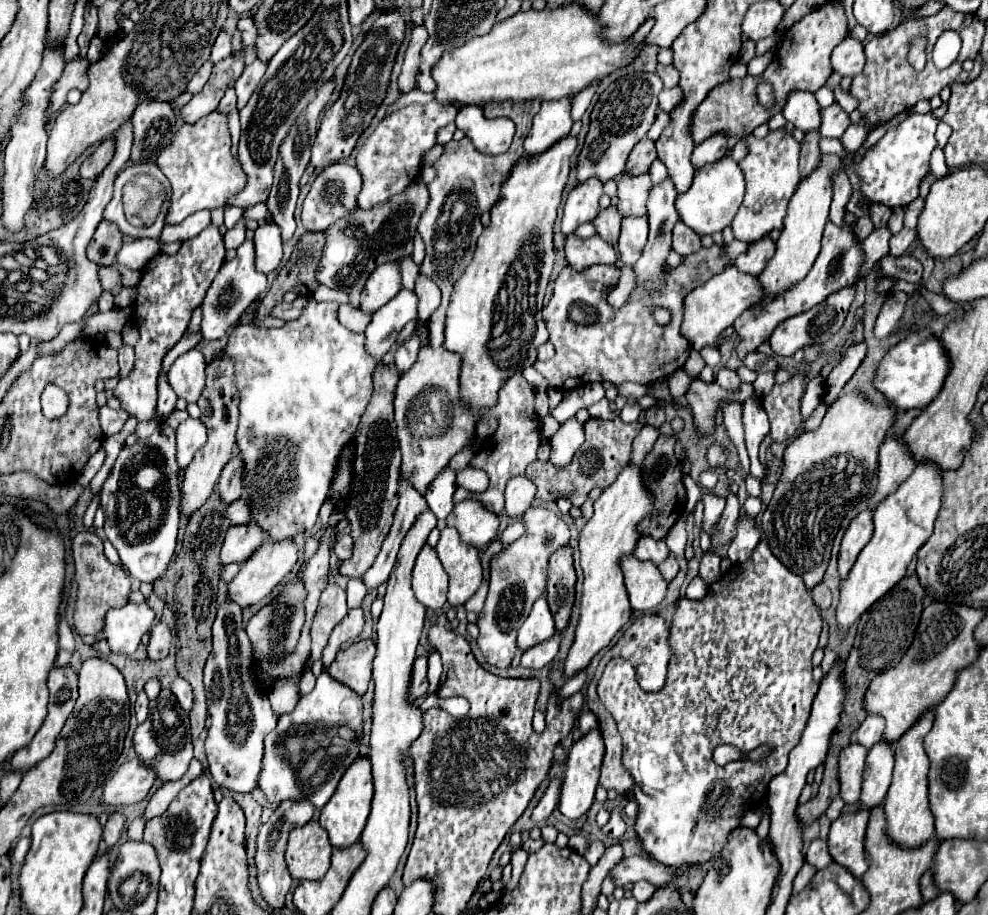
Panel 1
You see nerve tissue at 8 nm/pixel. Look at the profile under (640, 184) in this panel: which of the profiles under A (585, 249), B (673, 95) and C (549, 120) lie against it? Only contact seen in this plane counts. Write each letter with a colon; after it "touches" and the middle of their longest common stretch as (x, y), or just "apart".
A: apart
B: apart
C: apart

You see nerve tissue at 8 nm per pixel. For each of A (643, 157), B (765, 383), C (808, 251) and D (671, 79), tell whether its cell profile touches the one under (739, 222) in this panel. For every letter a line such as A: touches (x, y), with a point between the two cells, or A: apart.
A: apart
B: apart
C: touches (788, 204)
D: apart

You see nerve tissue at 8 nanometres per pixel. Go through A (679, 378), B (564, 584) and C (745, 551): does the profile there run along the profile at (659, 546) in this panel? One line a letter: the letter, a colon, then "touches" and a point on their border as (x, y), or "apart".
A: apart
B: apart
C: apart

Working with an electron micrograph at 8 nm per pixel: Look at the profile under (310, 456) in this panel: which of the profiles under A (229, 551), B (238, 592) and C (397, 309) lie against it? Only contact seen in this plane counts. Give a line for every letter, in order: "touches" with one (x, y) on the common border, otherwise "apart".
A: touches (261, 528)
B: touches (280, 539)
C: touches (368, 350)

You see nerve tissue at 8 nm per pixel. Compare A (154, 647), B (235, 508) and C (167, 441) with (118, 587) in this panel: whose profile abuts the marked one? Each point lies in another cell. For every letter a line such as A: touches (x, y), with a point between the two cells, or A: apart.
A: apart
B: apart
C: touches (125, 571)

